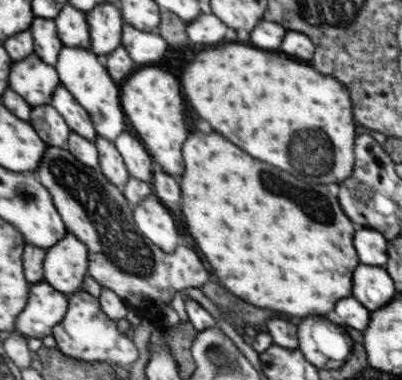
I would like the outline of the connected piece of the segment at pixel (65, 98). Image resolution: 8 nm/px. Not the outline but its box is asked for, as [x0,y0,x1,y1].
[50,83,98,142]

